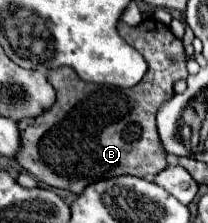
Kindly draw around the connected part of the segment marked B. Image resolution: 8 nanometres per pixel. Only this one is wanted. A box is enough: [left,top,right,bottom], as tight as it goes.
[16,17,188,195]

